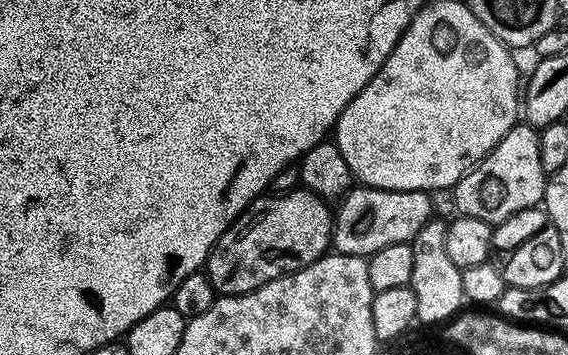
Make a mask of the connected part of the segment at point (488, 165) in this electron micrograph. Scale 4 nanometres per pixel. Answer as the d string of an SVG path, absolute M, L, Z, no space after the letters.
M525 121L515 123L504 137L483 157L473 164L452 188L458 215L480 217L491 225L504 222L508 217L529 207L537 207L543 202L546 193L547 174L540 165L539 128Z

